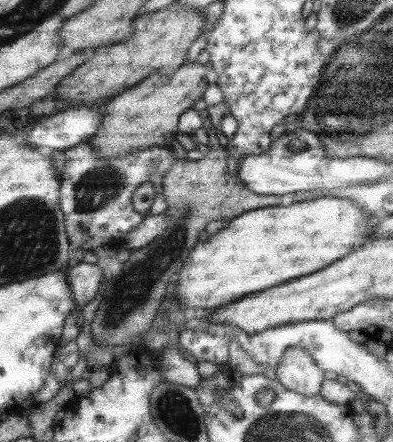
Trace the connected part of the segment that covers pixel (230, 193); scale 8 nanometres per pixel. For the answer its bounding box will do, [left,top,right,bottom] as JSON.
[90,142,279,349]

